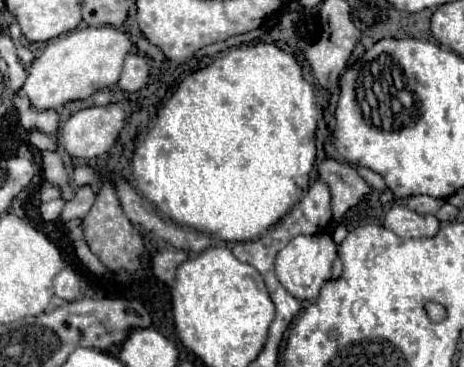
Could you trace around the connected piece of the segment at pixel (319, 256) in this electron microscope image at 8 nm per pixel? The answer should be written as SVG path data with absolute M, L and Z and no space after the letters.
M329 234L295 236L275 258L275 274L285 290L297 300L315 300L323 282L331 278L331 264L337 256L337 246Z

